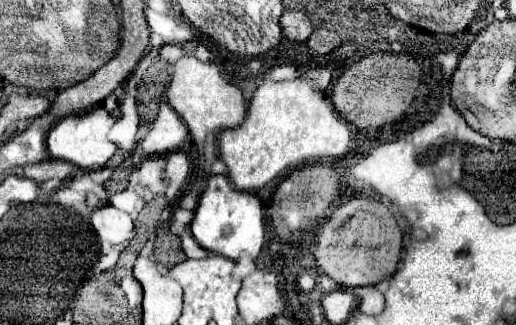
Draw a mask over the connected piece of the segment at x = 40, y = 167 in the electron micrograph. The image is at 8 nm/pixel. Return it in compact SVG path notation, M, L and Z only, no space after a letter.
M49 159L49 161L41 161L37 165L25 165L23 171L25 171L25 177L35 179L39 183L49 181L49 179L65 181L67 177L71 177L73 165L71 163L63 163L59 159Z

